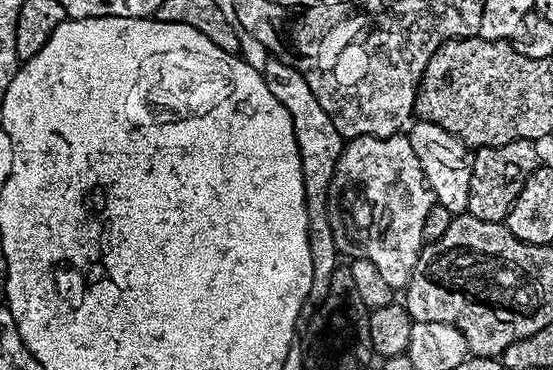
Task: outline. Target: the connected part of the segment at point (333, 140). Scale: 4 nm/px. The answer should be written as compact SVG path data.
M269 57L266 68L262 72L266 88L278 96L278 100L290 112L290 120L294 124L294 136L298 140L298 152L302 156L302 178L306 184L306 208L308 209L308 231L310 232L310 256L314 260L314 280L308 293L313 303L320 303L328 294L330 276L338 265L338 251L334 244L334 232L328 219L328 189L334 176L334 168L338 156L344 150L346 139L334 128L334 120L326 116L322 104L318 104L318 96L310 92L310 84L290 64L279 62Z

